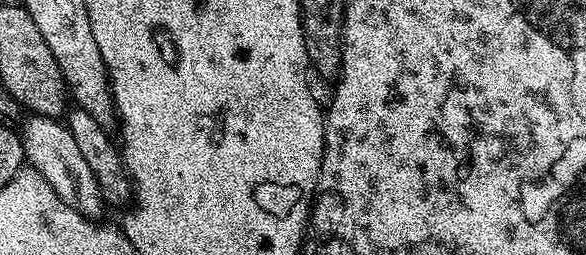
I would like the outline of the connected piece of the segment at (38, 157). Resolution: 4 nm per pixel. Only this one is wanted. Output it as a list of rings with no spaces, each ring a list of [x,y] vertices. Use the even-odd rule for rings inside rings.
[[[46,115],[28,116],[22,127],[19,127],[21,144],[25,150],[25,162],[32,170],[37,171],[55,189],[55,193],[69,207],[76,207],[80,215],[94,221],[102,217],[101,210],[106,210],[107,204],[99,193],[99,181],[95,181],[95,173],[83,158],[83,152],[75,142],[75,137],[69,132],[64,122],[48,119]]]

